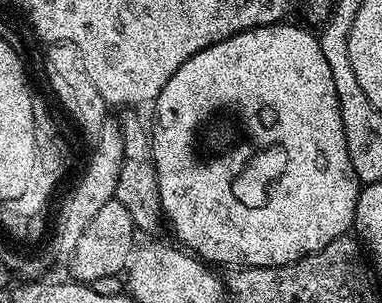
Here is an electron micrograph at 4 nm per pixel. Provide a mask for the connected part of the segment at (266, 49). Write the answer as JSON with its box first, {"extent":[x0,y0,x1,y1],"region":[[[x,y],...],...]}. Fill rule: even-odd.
{"extent":[151,22,362,268],"region":[[[289,22],[252,27],[250,31],[233,35],[195,53],[195,57],[179,65],[175,77],[171,77],[171,81],[163,85],[151,107],[153,156],[164,222],[173,226],[178,239],[176,242],[182,248],[188,249],[198,259],[218,268],[282,267],[289,262],[294,263],[346,234],[354,226],[357,218],[357,196],[361,194],[362,184],[351,165],[351,153],[347,153],[347,137],[343,133],[339,93],[335,89],[335,77],[331,77],[331,65],[327,65],[327,57],[323,57],[320,38],[314,32],[312,35],[308,31],[308,26],[296,27]]]}

